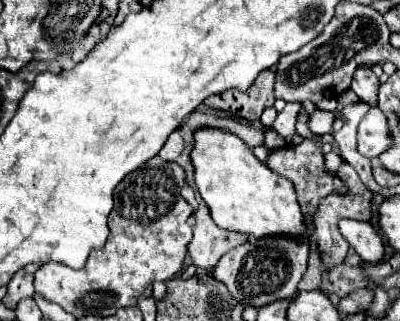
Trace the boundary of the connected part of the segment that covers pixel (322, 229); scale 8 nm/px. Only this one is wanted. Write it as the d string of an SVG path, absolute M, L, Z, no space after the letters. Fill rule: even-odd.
M346 162L340 166L338 170L340 180L346 184L348 192L346 194L330 194L328 198L324 198L324 202L320 202L318 212L314 216L314 226L316 226L316 246L318 246L318 254L324 266L334 268L336 264L342 264L348 252L348 242L342 238L342 234L338 232L338 220L340 218L354 218L354 220L370 220L370 200L372 200L372 192L360 182L358 174L354 168L350 168Z

